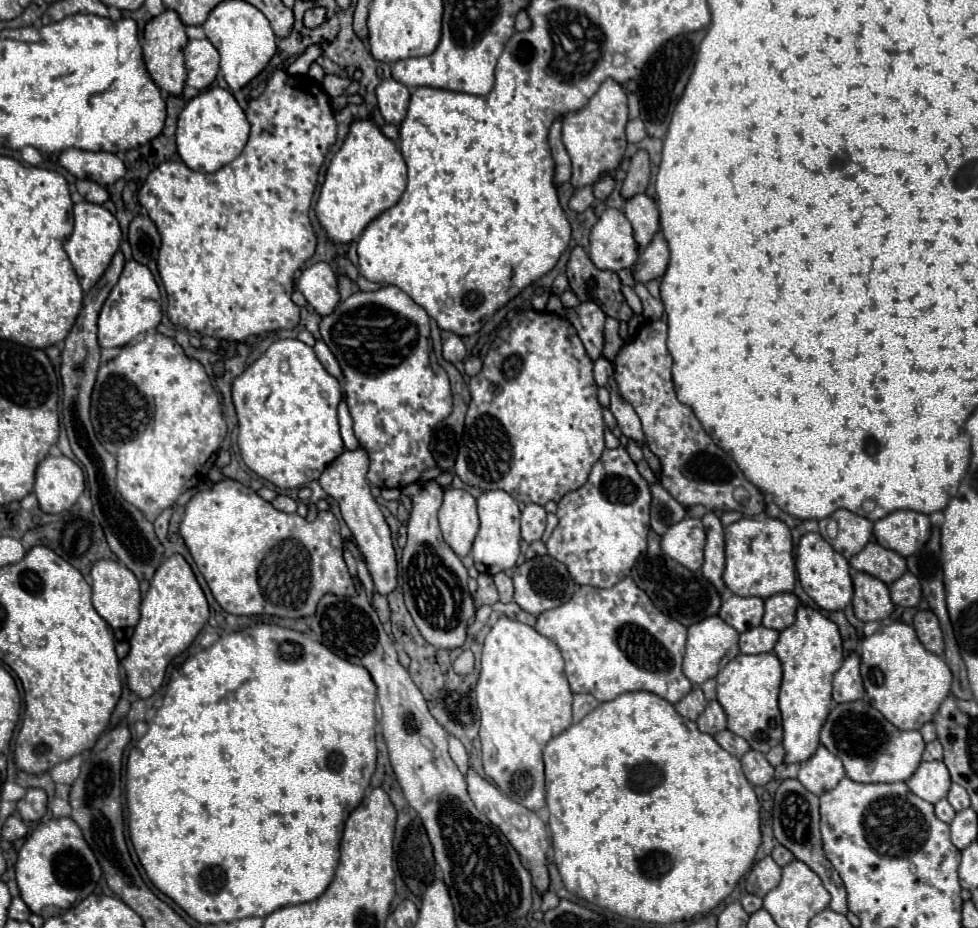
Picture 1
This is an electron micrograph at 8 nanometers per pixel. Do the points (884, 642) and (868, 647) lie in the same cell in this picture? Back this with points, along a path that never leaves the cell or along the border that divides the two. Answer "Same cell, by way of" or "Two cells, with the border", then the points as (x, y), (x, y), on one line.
Same cell, by way of (876, 641)

